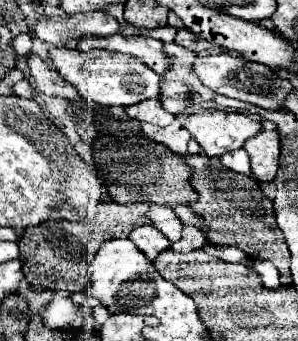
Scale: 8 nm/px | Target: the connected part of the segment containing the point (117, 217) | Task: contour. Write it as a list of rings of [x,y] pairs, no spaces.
[[[101,202],[97,208],[95,218],[91,220],[47,220],[37,226],[29,226],[21,240],[19,250],[23,258],[23,274],[27,282],[35,290],[67,290],[67,292],[83,292],[87,290],[87,282],[91,278],[89,266],[95,252],[101,248],[103,242],[113,239],[128,238],[130,232],[149,224],[147,220],[149,204],[115,204],[115,202]]]

